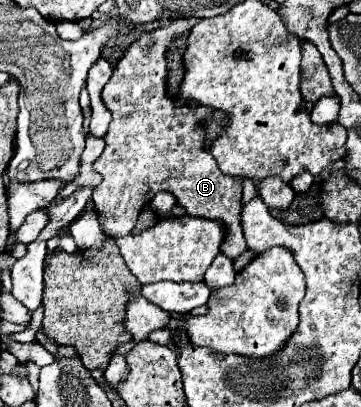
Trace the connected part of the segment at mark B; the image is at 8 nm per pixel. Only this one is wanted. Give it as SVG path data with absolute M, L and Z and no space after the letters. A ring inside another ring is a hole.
M178 19L172 21L166 27L158 27L154 31L144 33L134 45L132 49L126 51L124 59L120 59L120 63L116 65L110 81L106 83L104 91L102 91L102 99L104 105L108 107L108 111L112 113L112 123L108 127L108 133L104 137L106 141L106 149L104 153L94 161L94 169L104 177L102 183L94 189L92 193L92 201L96 205L98 211L102 211L102 223L108 231L110 237L122 237L128 235L134 225L136 219L142 211L142 205L150 203L152 197L158 191L168 191L172 193L178 203L186 209L188 215L192 217L204 217L204 219L218 219L224 227L226 227L226 235L224 241L220 245L220 251L232 259L236 259L242 251L246 251L246 241L242 235L242 225L240 225L240 211L242 211L242 185L240 179L224 175L218 165L216 159L212 157L212 153L204 151L204 129L200 125L202 119L206 119L208 115L212 115L212 109L204 109L204 107L196 107L196 109L178 109L174 105L172 99L168 99L166 95L166 49L168 43L172 41L172 35L176 33L184 33L190 31L192 25L196 25L198 19Z

